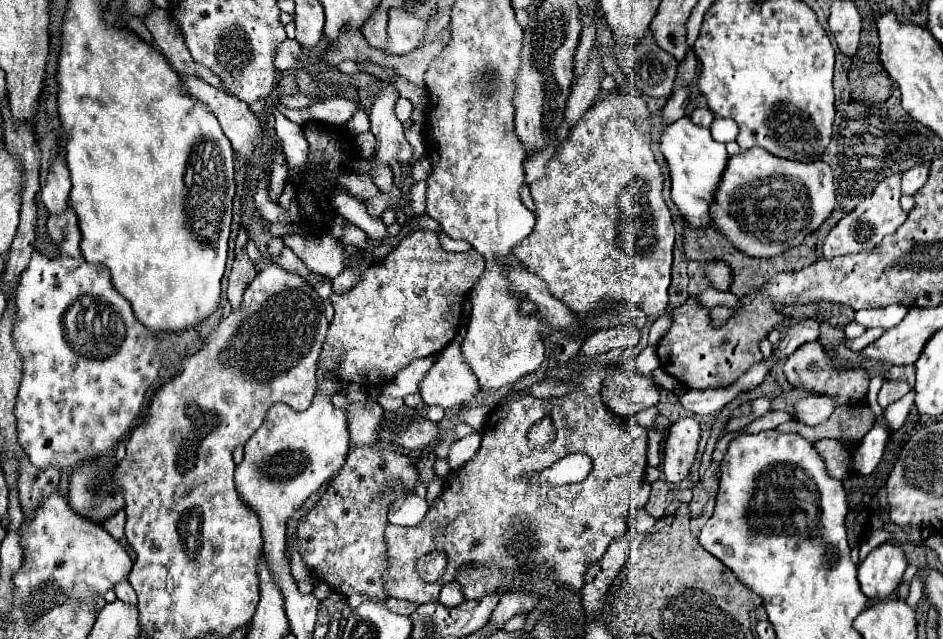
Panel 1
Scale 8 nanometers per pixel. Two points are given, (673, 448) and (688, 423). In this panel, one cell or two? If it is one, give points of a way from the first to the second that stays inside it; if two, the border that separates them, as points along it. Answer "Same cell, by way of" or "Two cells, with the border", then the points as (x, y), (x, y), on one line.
Same cell, by way of (674, 436)

